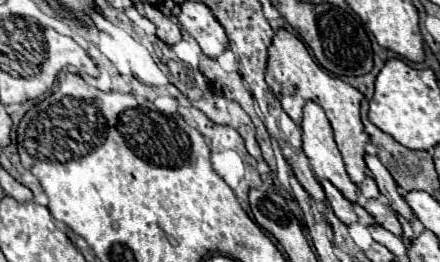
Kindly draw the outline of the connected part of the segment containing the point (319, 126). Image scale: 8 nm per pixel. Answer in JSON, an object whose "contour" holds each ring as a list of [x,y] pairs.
{"contour":[[[308,101],[308,105],[304,107],[304,119],[302,119],[302,149],[304,149],[306,157],[310,159],[310,165],[312,165],[314,173],[316,173],[316,177],[328,179],[336,189],[340,189],[340,193],[344,193],[344,197],[348,197],[348,201],[352,201],[352,203],[358,201],[358,185],[346,173],[346,165],[344,165],[344,161],[340,157],[340,151],[336,147],[330,121],[328,121],[324,109],[320,109],[320,105],[316,105],[312,101]]]}

